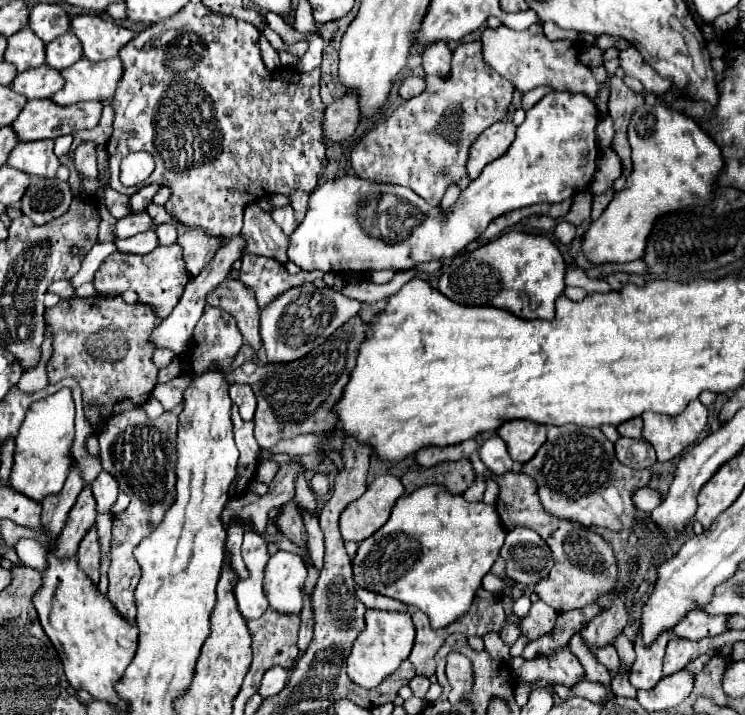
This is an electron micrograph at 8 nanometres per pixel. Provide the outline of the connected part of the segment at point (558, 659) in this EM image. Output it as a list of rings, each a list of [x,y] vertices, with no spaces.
[[[569,646],[556,650],[550,660],[537,658],[526,661],[521,656],[512,658],[511,670],[518,682],[530,683],[543,679],[566,688],[574,688],[584,676],[584,668],[570,652]]]

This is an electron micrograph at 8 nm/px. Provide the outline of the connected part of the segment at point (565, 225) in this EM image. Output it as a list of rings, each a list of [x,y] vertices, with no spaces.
[[[560,222],[556,226],[556,230],[554,230],[554,238],[558,242],[562,242],[562,244],[570,244],[572,238],[574,238],[574,234],[576,234],[576,228],[570,222]]]

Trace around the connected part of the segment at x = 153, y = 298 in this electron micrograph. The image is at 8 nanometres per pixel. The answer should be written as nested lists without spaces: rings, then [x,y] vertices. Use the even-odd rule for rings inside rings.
[[[164,246],[156,248],[152,254],[136,258],[136,254],[110,254],[100,264],[94,276],[96,294],[102,296],[116,296],[118,292],[134,290],[138,294],[138,302],[148,304],[154,308],[160,318],[166,318],[178,304],[186,285],[191,278],[182,260],[180,246]]]

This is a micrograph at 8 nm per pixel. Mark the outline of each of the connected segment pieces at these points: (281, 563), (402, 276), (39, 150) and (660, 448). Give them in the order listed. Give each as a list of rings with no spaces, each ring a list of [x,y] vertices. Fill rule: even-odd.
[[[278,550],[270,556],[264,570],[264,594],[272,610],[280,614],[298,614],[302,610],[302,588],[306,566],[298,554]]]
[[[415,269],[400,271],[396,272],[392,281],[387,284],[378,285],[364,280],[364,282],[358,282],[358,284],[346,284],[340,292],[346,294],[348,298],[356,298],[356,300],[362,300],[362,302],[378,302],[378,300],[398,292],[416,274]]]
[[[52,140],[18,144],[10,152],[6,164],[16,168],[16,170],[22,170],[30,176],[42,176],[42,178],[54,178],[58,166],[60,166],[60,162],[54,154],[54,142]]]
[[[692,400],[680,416],[660,416],[654,412],[644,412],[642,436],[654,446],[658,462],[666,462],[682,454],[704,430],[706,426],[706,408],[700,400]]]

